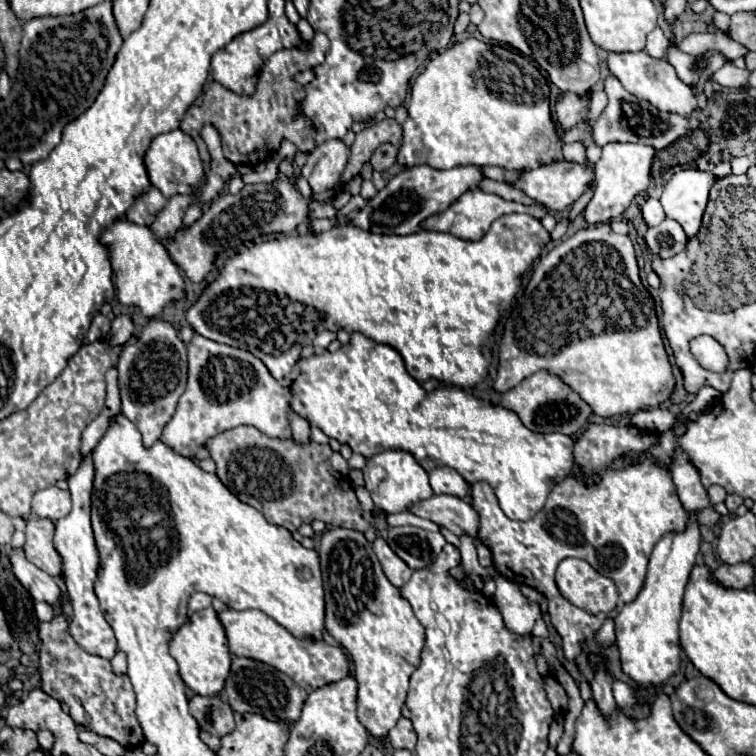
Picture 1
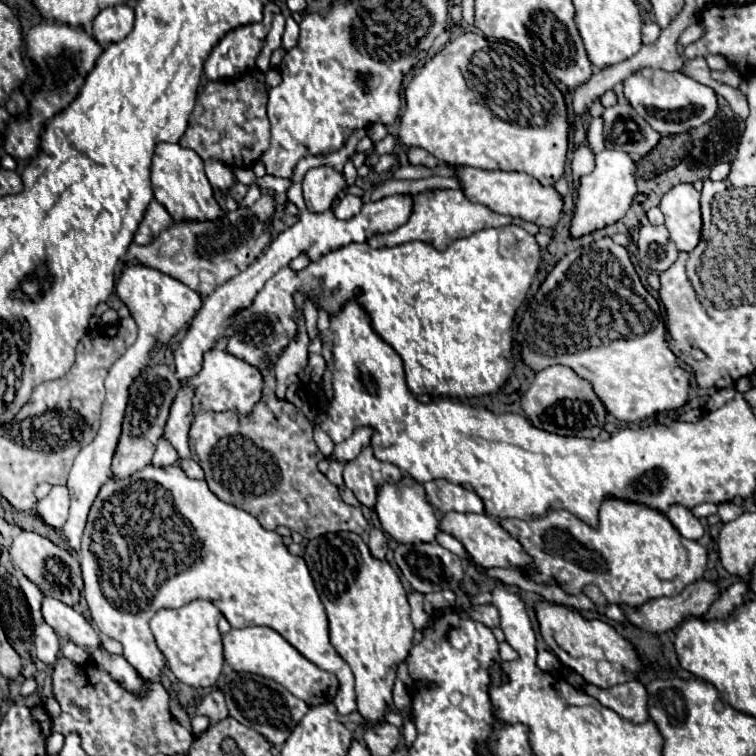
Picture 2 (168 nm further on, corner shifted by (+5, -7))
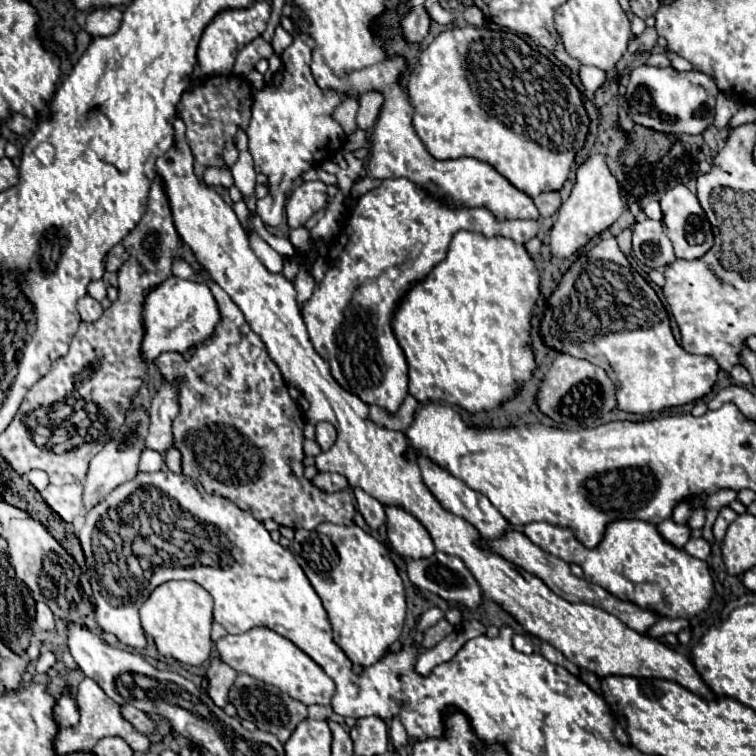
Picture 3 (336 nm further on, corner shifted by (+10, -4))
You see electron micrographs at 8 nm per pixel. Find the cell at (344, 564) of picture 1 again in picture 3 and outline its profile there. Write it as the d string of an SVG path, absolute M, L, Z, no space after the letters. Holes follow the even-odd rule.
M320 523L314 531L296 529L294 539L290 543L292 553L298 565L304 569L306 577L310 579L314 591L322 599L322 605L330 617L334 641L342 647L342 651L354 663L354 669L360 671L366 665L376 663L394 641L398 641L404 617L406 617L406 599L404 599L404 585L396 571L396 565L388 557L388 549L376 541L370 533L360 529L358 525L334 525L334 523Z

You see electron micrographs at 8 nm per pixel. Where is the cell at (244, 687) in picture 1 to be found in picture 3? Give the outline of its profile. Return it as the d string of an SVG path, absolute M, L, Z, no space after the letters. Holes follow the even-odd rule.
M246 673L238 675L236 683L234 683L232 689L230 689L228 701L238 709L240 719L250 719L250 721L254 721L258 729L274 733L282 743L286 743L288 737L292 735L292 731L296 729L296 725L308 717L306 707L304 707L300 701L296 701L296 699L292 699L290 695L282 693L278 687L268 685L268 683L260 681L260 679L254 679L254 677L246 675Z

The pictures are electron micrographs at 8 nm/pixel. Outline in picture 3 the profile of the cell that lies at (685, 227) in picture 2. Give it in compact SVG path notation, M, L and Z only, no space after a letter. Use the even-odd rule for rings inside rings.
M676 185L674 189L666 191L660 199L660 207L662 207L662 213L664 213L664 219L662 219L662 225L664 225L664 233L668 235L668 239L672 241L674 245L674 253L678 259L700 259L706 251L712 249L714 245L714 235L712 235L712 225L710 221L706 219L706 213L704 209L700 207L696 195L684 187L684 185Z

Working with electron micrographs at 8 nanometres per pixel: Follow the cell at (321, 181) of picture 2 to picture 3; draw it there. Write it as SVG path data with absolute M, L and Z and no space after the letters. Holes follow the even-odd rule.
M304 181L300 183L288 203L286 203L286 217L288 227L298 229L298 225L304 225L316 211L324 209L328 203L326 185L322 181Z

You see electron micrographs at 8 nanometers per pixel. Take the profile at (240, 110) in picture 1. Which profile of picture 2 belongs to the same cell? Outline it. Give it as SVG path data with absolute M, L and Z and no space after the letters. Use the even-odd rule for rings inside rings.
M257 68L233 82L207 82L197 96L195 110L179 144L183 148L189 146L203 160L219 160L229 168L251 168L271 144L267 96L265 72Z

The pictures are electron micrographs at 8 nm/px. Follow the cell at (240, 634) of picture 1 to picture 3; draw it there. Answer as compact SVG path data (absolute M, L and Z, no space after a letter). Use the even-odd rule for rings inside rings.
M254 627L246 633L226 635L216 641L216 647L218 647L220 659L228 663L232 669L236 669L238 673L248 673L260 681L266 681L304 705L314 705L314 703L330 705L330 699L334 695L332 679L302 649L298 649L292 641L274 633L272 629Z

